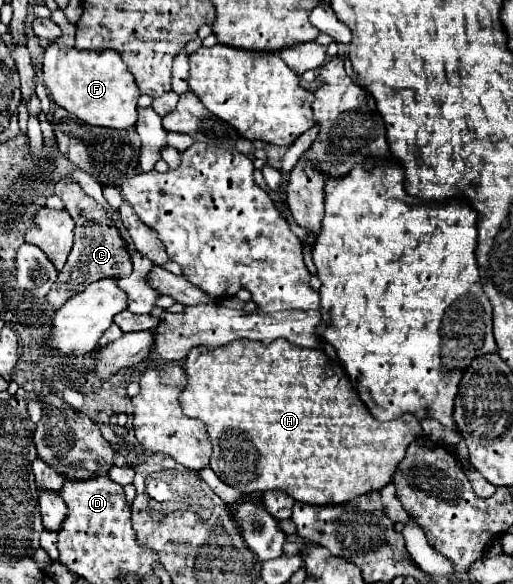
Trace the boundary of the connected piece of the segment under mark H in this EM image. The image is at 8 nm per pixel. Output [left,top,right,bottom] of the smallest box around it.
[180,338,424,506]

